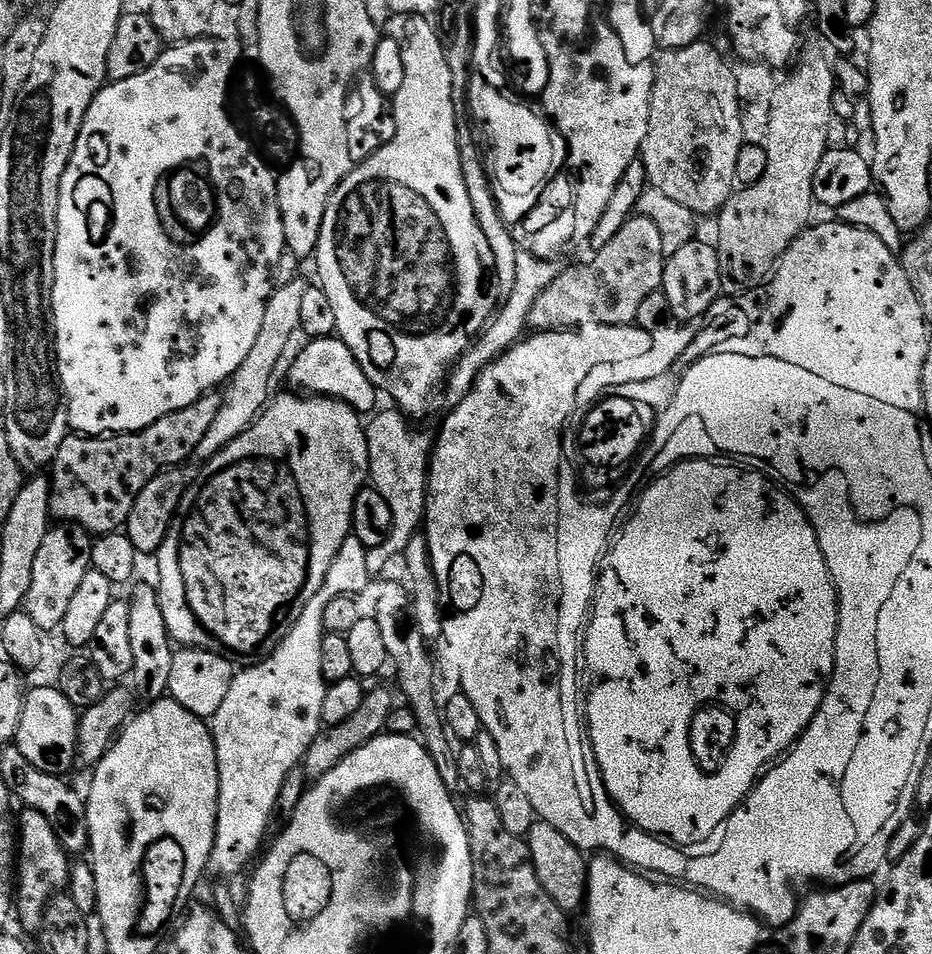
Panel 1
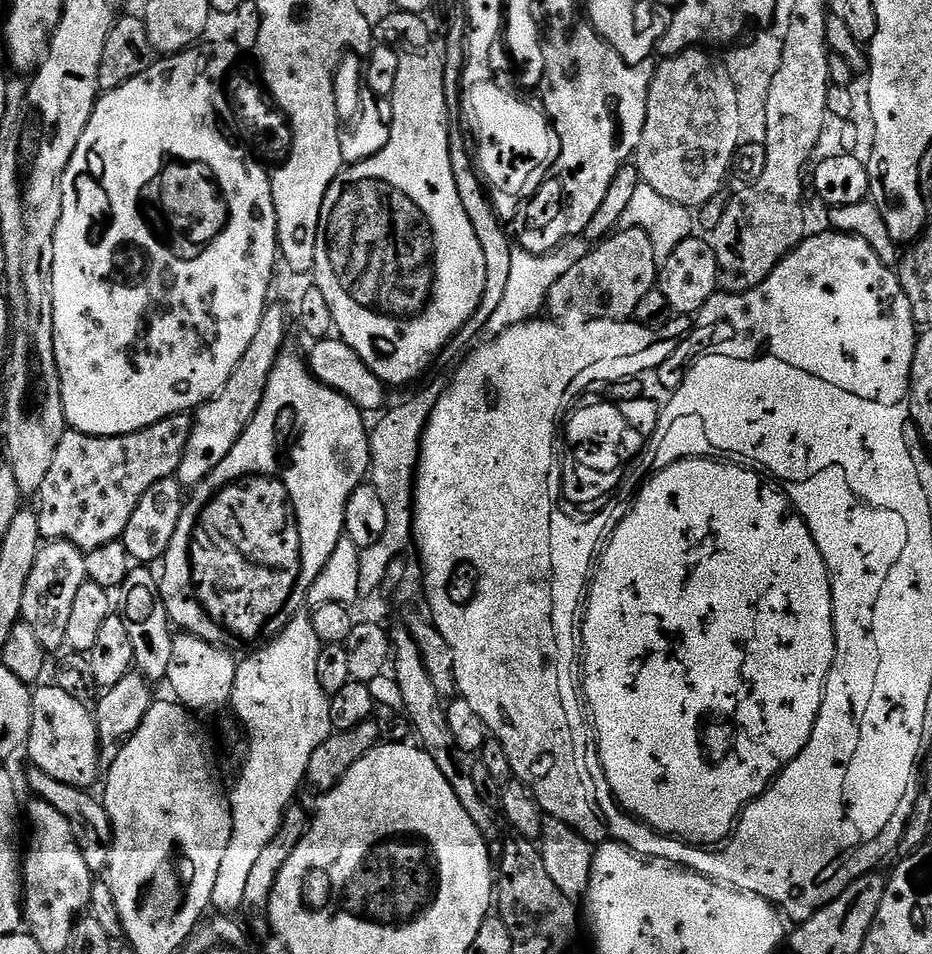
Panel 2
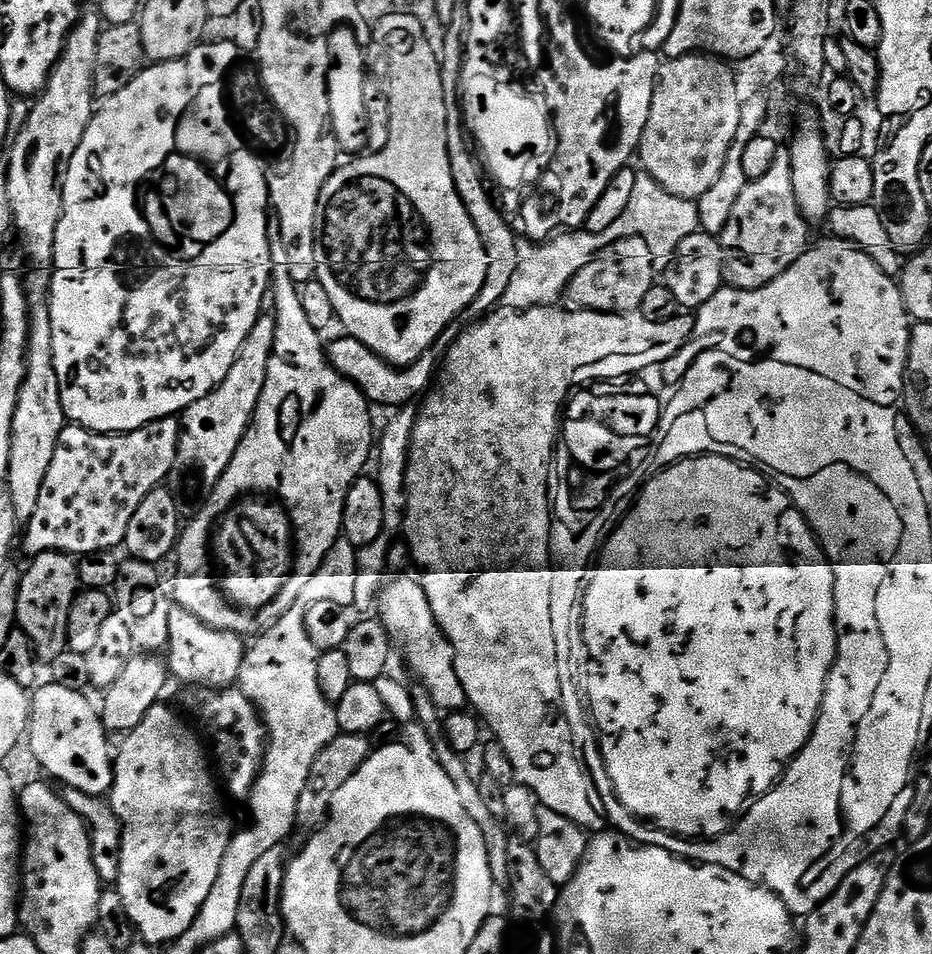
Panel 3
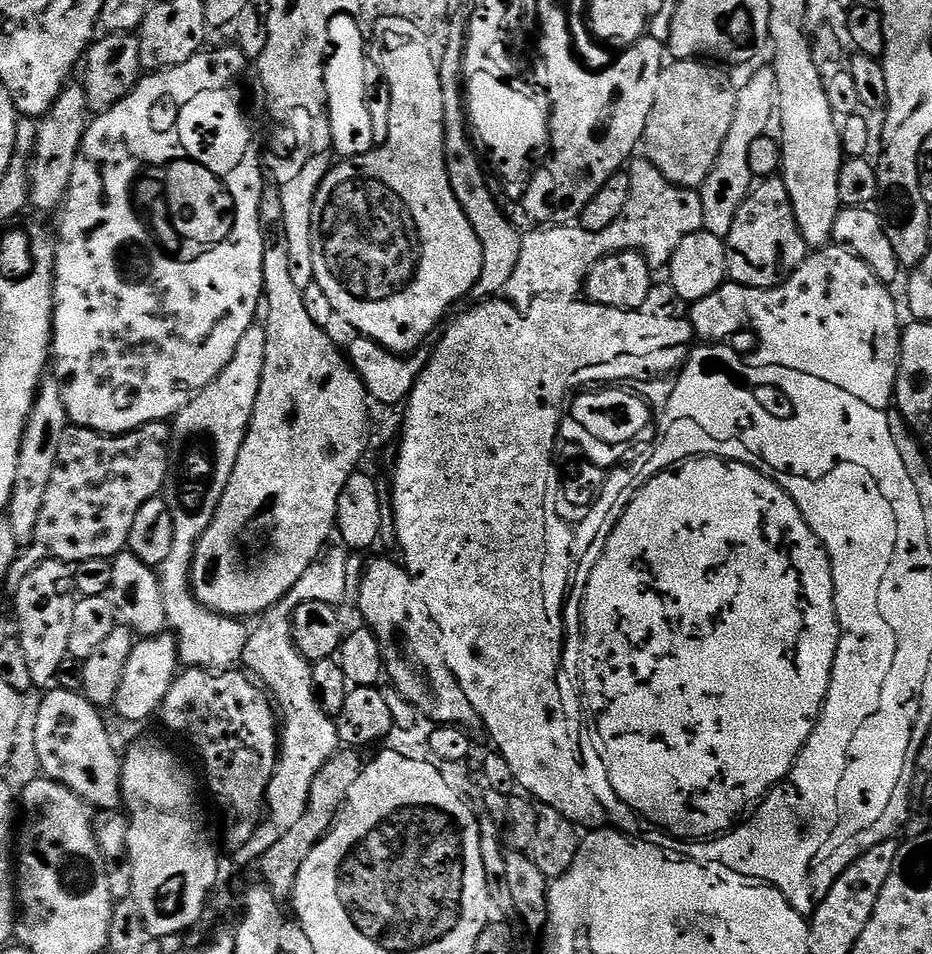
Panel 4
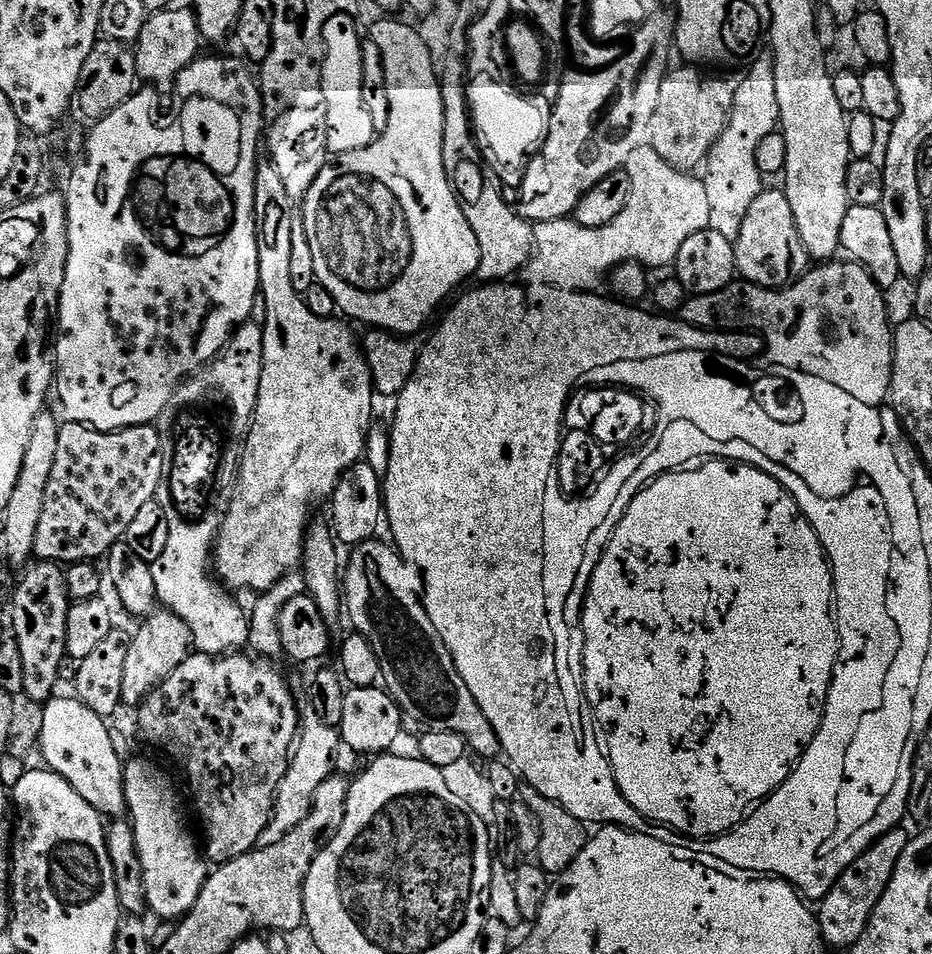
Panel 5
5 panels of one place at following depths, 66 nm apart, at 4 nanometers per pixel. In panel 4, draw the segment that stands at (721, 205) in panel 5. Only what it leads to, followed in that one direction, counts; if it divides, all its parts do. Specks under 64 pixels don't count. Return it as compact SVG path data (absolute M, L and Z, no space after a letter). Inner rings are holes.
M772 66L754 73L749 78L748 85L739 89L734 126L730 126L730 134L726 134L726 142L718 154L714 170L698 189L704 210L703 231L721 238L727 238L730 234L736 211L754 187L754 177L750 168L750 146L754 146L756 139L769 131L768 123L771 120L773 123L779 102L778 78L776 69Z

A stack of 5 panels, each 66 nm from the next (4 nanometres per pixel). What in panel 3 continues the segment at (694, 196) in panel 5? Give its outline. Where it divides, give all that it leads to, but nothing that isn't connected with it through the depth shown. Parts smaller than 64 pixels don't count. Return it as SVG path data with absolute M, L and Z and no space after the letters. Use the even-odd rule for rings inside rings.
M647 174L637 175L634 182L634 195L622 213L622 218L610 226L605 232L589 232L587 230L564 230L561 236L548 240L545 244L532 244L531 239L524 238L518 243L518 266L514 269L514 278L510 278L510 286L506 286L502 304L512 312L527 312L530 308L546 308L557 303L556 300L565 295L568 284L589 264L596 254L606 246L622 238L642 238L646 246L650 246L650 254L654 254L657 269L667 269L672 256L678 250L682 238L690 238L690 234L701 231L700 205L697 201L678 198L670 194L654 178Z

